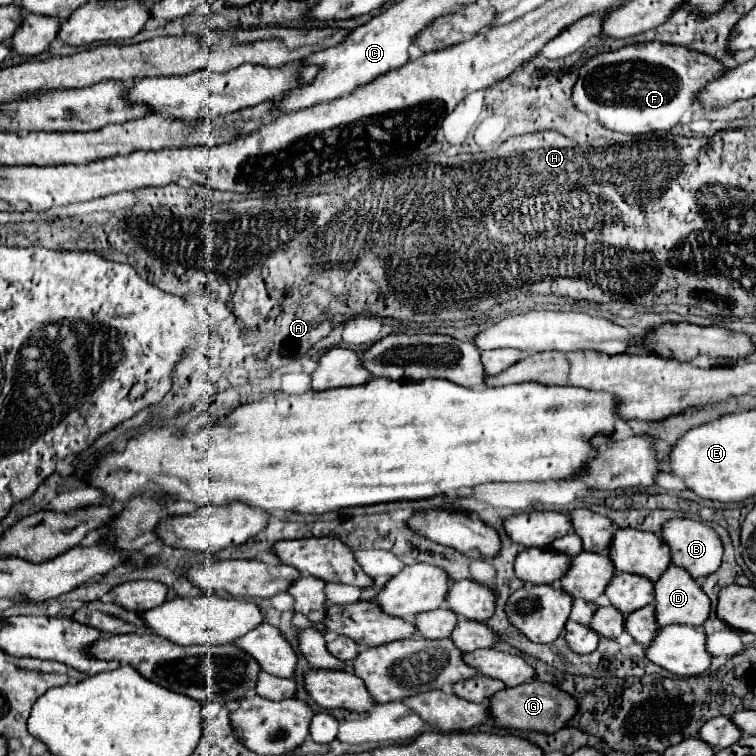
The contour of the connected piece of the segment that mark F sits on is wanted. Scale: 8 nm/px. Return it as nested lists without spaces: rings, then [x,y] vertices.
[[[633,43],[627,47],[621,47],[617,51],[605,51],[589,59],[579,69],[579,79],[573,85],[571,101],[575,109],[591,115],[595,113],[597,121],[605,125],[607,129],[627,133],[627,135],[643,135],[651,131],[669,131],[677,125],[679,117],[685,111],[691,111],[695,105],[695,93],[705,87],[709,81],[717,79],[723,73],[721,65],[697,51],[691,51],[687,47],[677,45],[663,45],[663,43]]]

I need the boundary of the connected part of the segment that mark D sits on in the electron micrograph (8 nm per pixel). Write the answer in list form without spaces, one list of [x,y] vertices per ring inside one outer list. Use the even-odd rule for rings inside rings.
[[[671,565],[655,583],[655,613],[661,627],[671,623],[701,627],[711,613],[711,599],[687,571]]]

